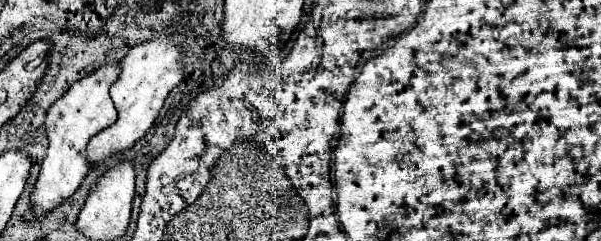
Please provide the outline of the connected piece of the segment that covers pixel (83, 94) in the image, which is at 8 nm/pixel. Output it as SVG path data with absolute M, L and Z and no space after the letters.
M119 61L105 63L99 69L95 69L91 75L87 75L85 79L73 83L69 87L69 91L61 99L57 99L55 105L49 107L47 119L45 119L49 149L41 163L35 191L31 195L35 217L45 215L53 207L61 205L67 197L71 197L73 191L77 191L77 187L81 185L83 177L89 173L89 169L91 169L91 161L87 157L89 139L93 135L97 135L101 129L105 129L117 121L117 109L113 107L109 89L119 79L119 75L121 75Z

